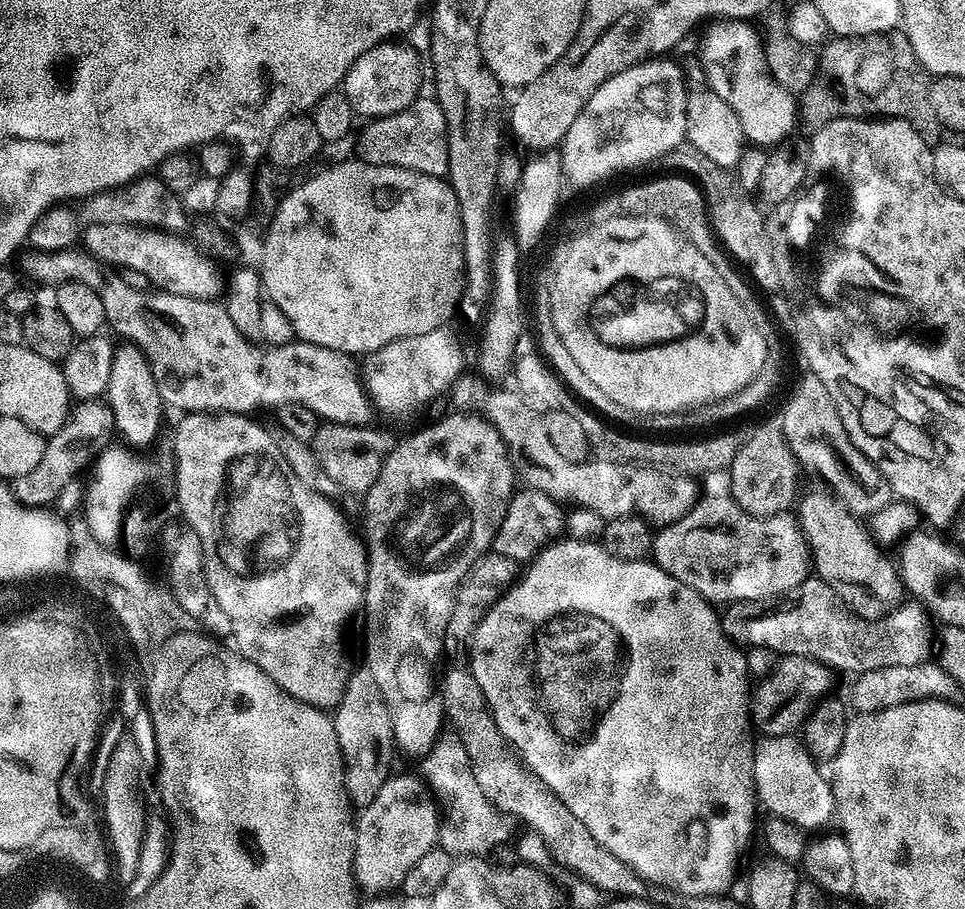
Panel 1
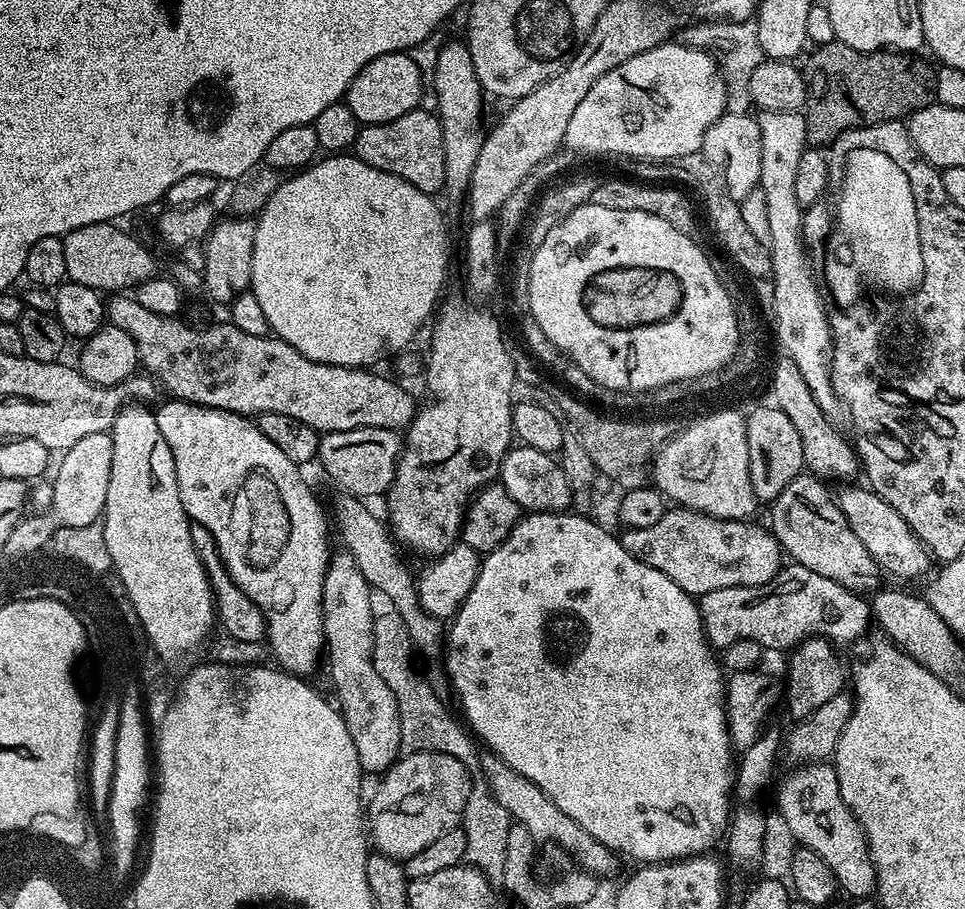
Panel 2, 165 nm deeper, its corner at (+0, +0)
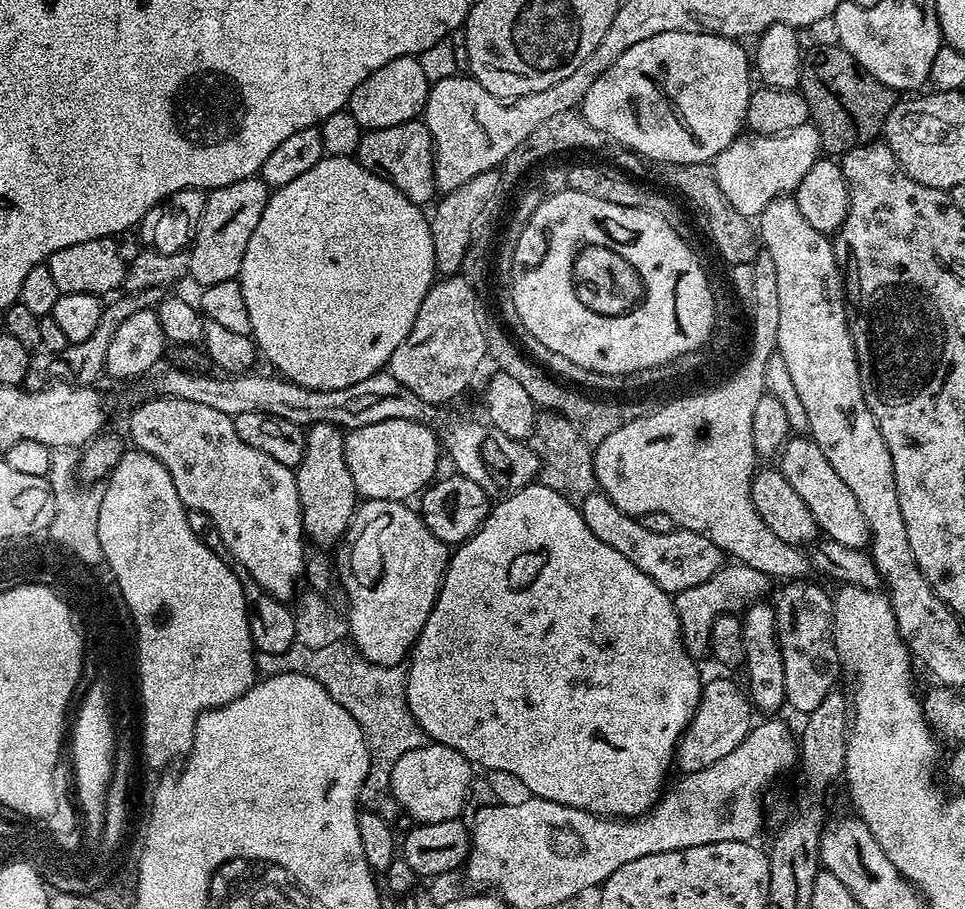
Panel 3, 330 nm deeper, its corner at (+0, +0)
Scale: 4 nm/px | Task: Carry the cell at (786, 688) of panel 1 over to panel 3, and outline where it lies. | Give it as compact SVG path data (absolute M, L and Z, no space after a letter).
M712 680L700 690L700 701L696 703L696 713L688 722L684 735L676 746L675 763L680 764L680 772L687 774L706 770L706 766L714 766L718 758L726 758L734 746L738 746L754 727L754 709L745 689L740 688L732 680Z

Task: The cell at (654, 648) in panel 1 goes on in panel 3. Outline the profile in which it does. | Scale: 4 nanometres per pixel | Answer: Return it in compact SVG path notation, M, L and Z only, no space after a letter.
M533 482L504 499L497 499L491 505L489 514L484 520L484 525L470 539L464 541L451 553L448 569L444 571L444 581L440 584L440 593L437 594L430 610L430 618L426 618L426 626L422 626L420 637L412 645L410 663L406 668L408 673L408 709L429 741L445 744L454 750L458 750L468 759L468 763L473 766L481 764L482 767L489 768L492 772L505 772L506 775L513 776L528 791L525 793L531 794L533 797L558 802L562 806L574 806L578 810L586 812L595 812L598 816L635 818L650 811L665 791L666 783L664 784L664 779L668 776L668 767L673 767L676 746L680 742L680 737L684 735L689 720L696 713L696 703L700 701L702 679L700 680L700 672L696 668L699 668L697 661L689 656L687 650L684 649L684 643L680 640L678 614L676 613L673 597L669 593L663 592L653 580L646 578L646 574L642 574L642 570L638 570L638 566L634 566L634 562L630 562L630 558L618 554L618 550L614 550L614 546L606 546L606 542L602 542L602 538L597 538L594 535L594 530L590 530L590 526L586 526L586 518L582 518L579 507L573 501L568 500L562 494L556 493L544 483Z

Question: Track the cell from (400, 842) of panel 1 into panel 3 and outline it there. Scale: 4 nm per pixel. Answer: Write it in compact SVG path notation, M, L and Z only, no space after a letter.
M428 742L422 748L402 754L402 758L394 762L387 791L399 811L416 824L455 820L461 815L464 799L469 799L470 785L474 779L472 772L473 765L458 750L445 744Z

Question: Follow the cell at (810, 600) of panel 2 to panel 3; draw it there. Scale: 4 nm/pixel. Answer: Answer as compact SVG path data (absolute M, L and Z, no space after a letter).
M739 562L725 563L706 582L698 582L698 586L690 586L690 590L682 590L675 593L674 603L678 614L678 626L680 627L680 640L684 643L684 649L693 660L703 661L703 656L709 655L708 643L710 642L710 626L714 626L714 618L721 614L740 614L747 609L748 605L755 604L761 599L760 596L767 590L770 578L762 570L754 570L754 566L746 566Z

